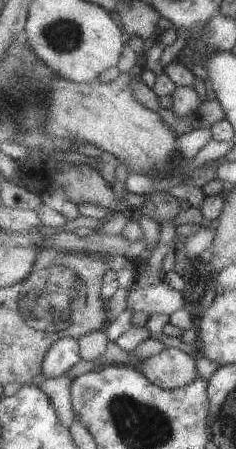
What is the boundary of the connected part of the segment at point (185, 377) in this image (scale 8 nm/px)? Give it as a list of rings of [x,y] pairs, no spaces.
[[[168,347],[159,354],[146,359],[140,371],[153,382],[166,389],[173,390],[189,386],[200,377],[197,357],[186,351]]]

